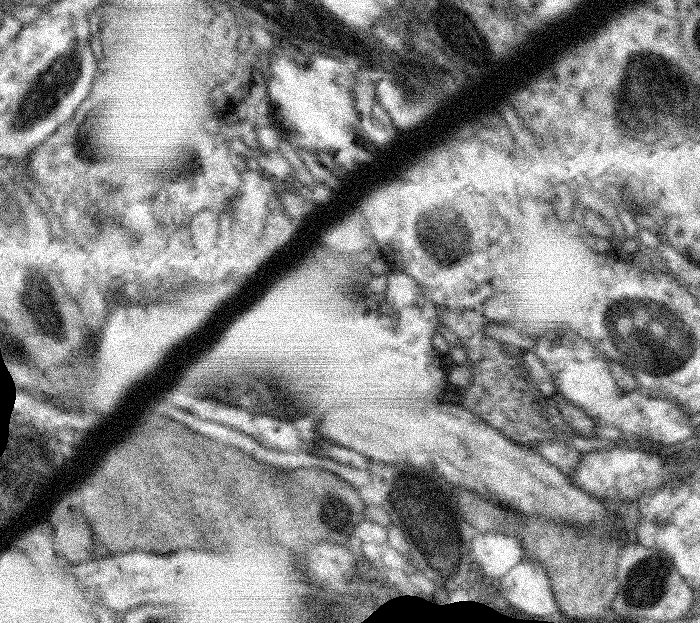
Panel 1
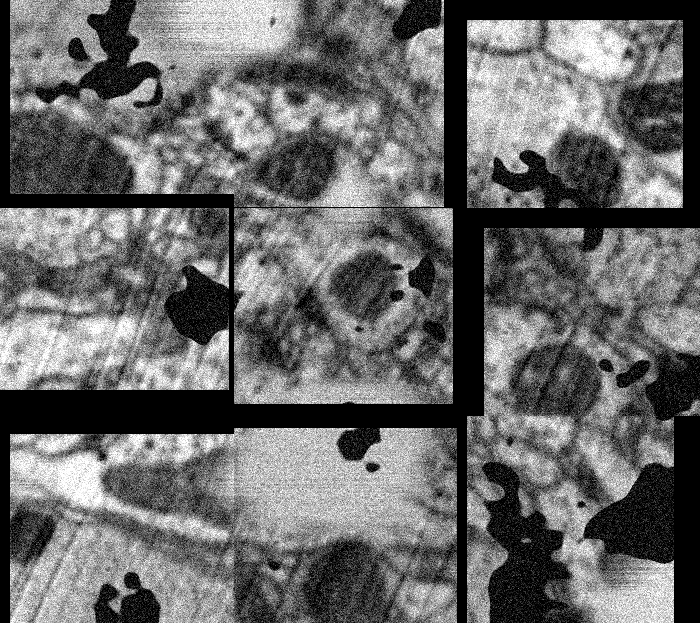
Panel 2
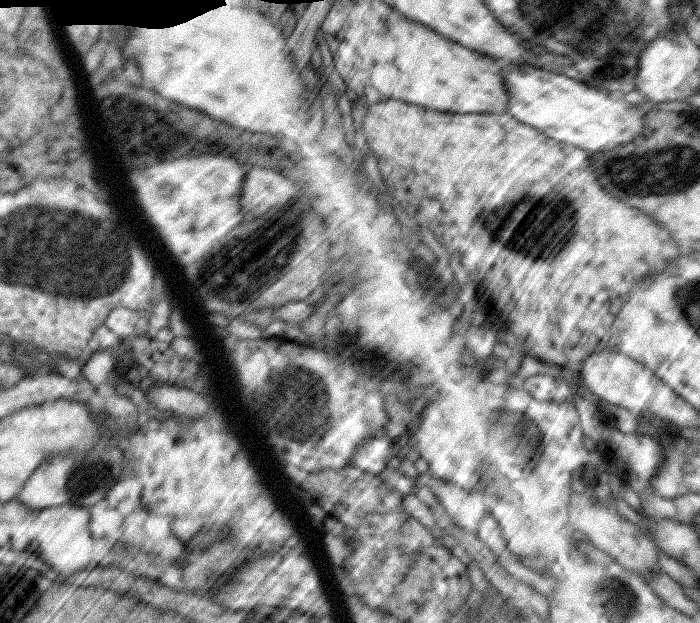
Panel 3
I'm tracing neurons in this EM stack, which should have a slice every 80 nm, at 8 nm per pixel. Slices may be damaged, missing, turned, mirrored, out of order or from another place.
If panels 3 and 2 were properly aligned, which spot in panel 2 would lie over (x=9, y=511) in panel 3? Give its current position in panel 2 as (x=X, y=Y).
(x=30, y=453)

